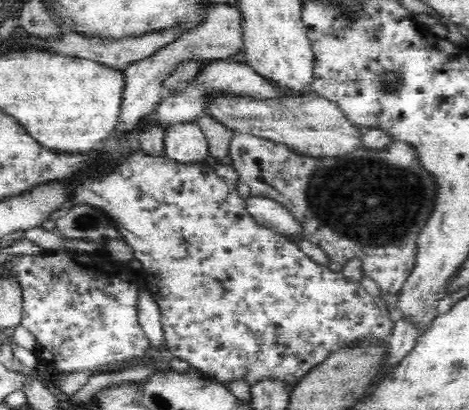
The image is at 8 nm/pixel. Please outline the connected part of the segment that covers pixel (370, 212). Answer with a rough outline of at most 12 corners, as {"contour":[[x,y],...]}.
{"contour":[[231,132],[251,196],[398,294],[432,209],[412,147],[305,156]]}

